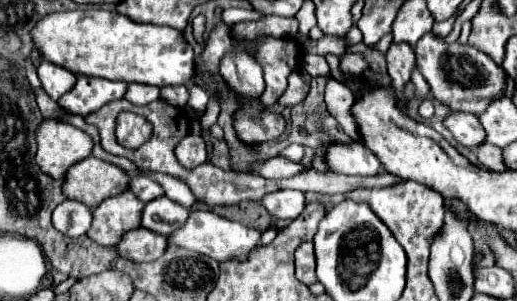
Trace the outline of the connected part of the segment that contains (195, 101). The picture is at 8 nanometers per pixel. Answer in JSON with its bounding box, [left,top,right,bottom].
[186,84,208,112]

